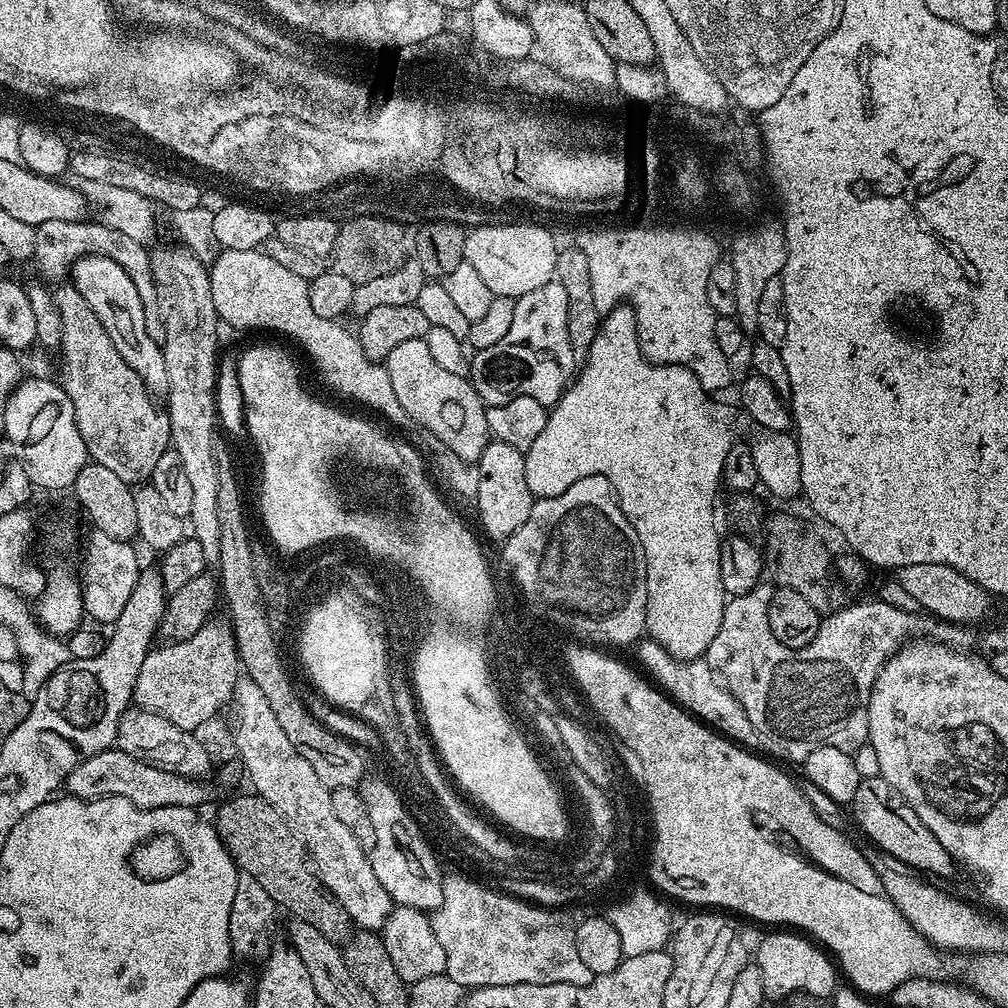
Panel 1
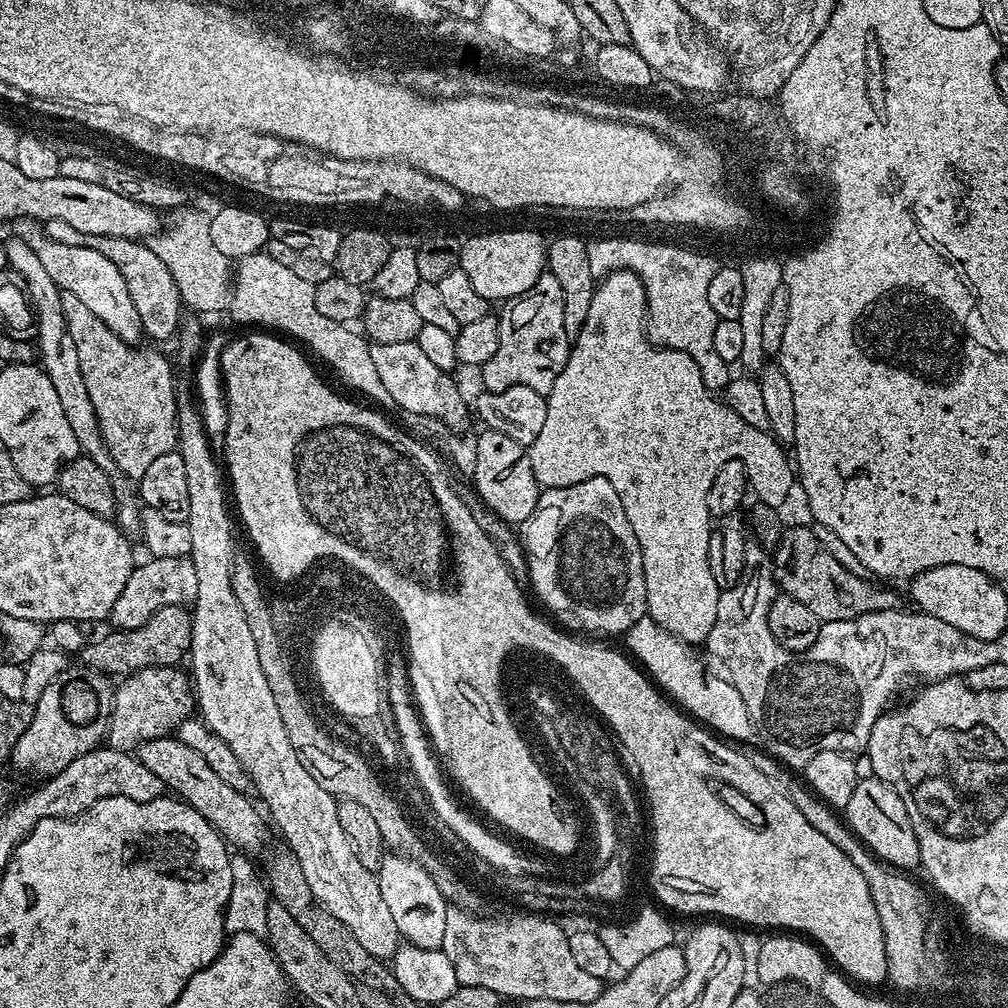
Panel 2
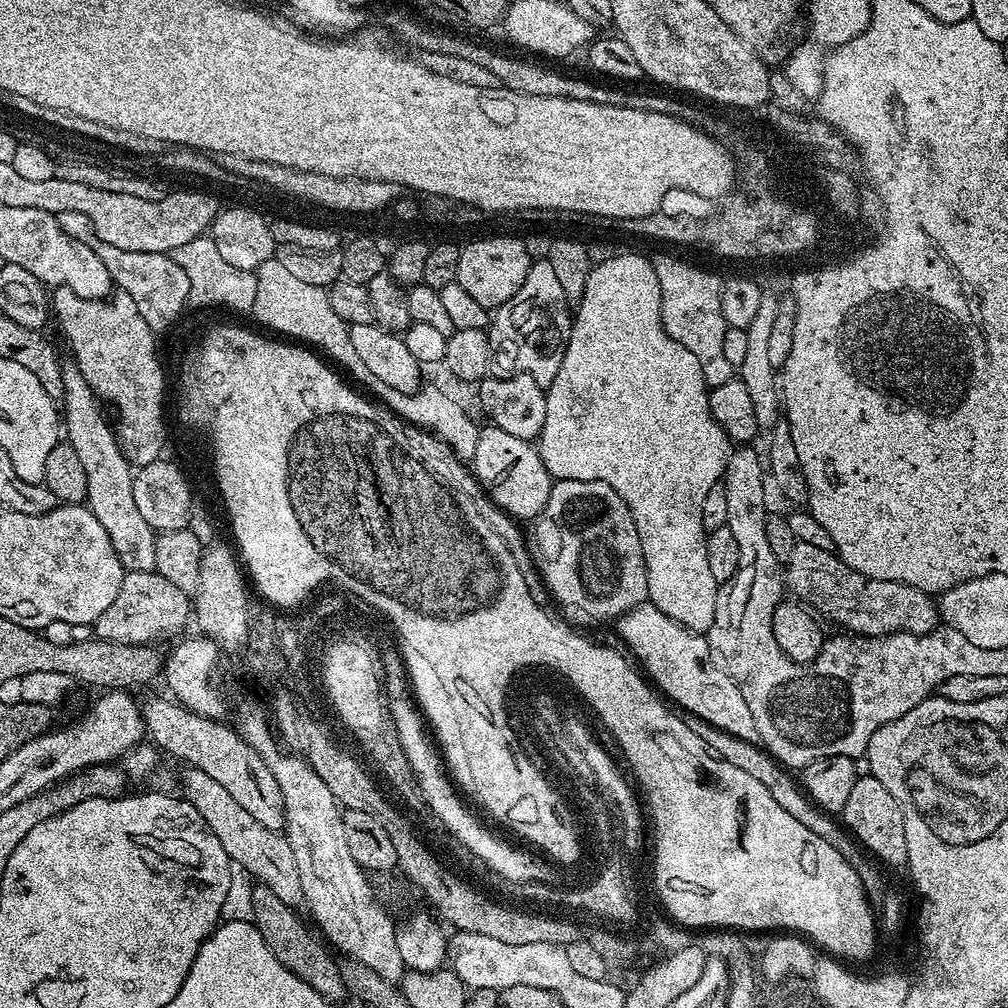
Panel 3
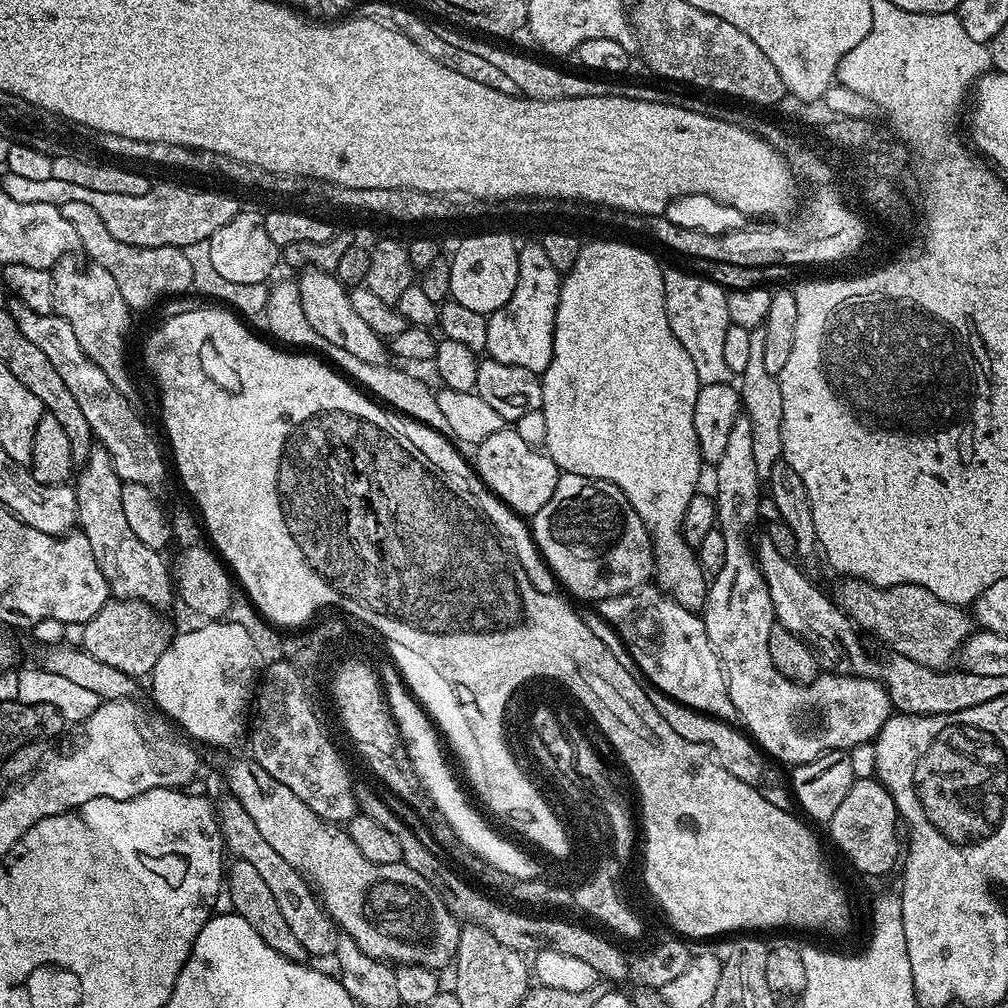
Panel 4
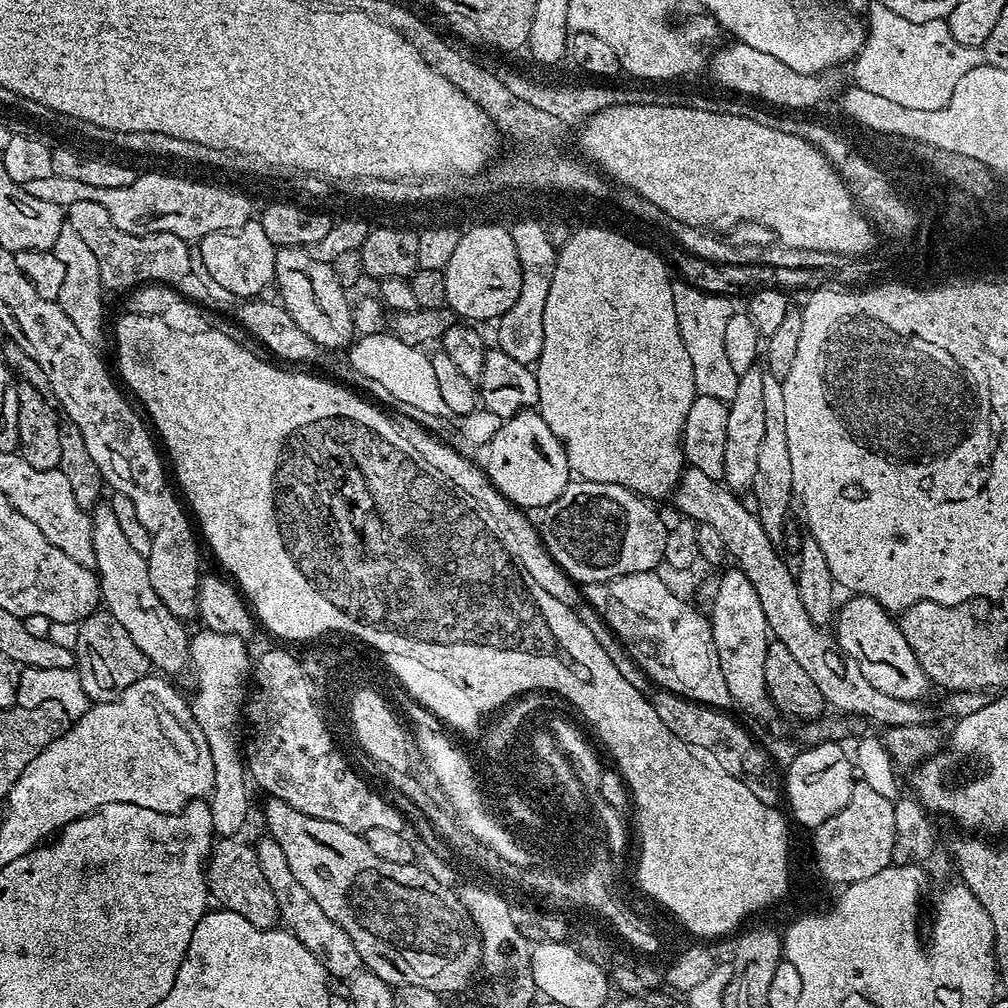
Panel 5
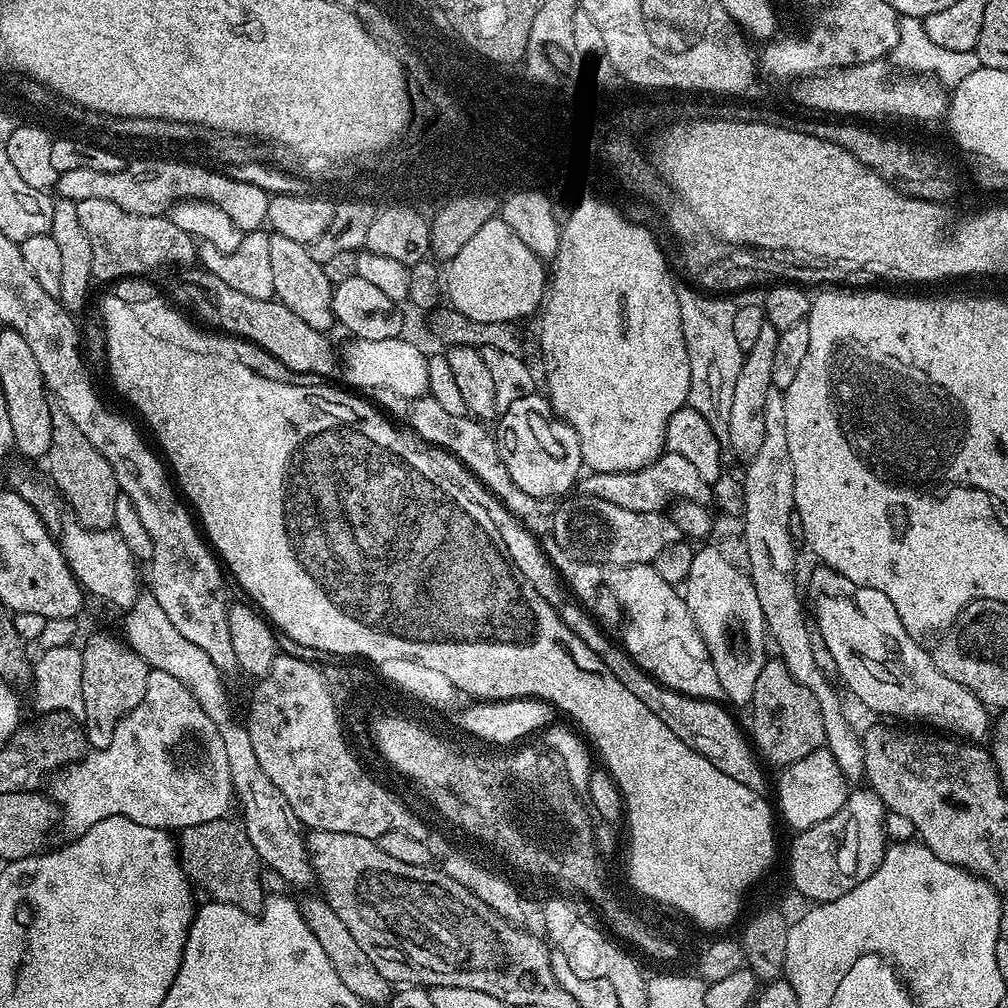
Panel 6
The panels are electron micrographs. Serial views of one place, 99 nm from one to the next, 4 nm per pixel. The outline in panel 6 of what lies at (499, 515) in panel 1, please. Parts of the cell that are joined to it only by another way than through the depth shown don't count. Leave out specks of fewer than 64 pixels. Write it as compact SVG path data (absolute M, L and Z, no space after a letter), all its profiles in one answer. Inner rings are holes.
M544 394L518 398L518 402L507 405L503 412L499 417L498 447L512 481L526 490L526 494L540 500L551 501L552 496L567 497L567 492L575 484L577 487L582 476L579 434L568 425L567 420L556 415L552 401Z

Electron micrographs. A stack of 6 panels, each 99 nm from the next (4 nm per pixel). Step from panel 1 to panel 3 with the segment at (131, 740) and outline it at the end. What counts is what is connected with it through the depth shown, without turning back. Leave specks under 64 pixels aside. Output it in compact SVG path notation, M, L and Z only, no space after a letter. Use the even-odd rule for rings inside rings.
M189 766L183 771L183 799L188 800L198 814L202 814L214 838L222 842L222 850L226 850L229 861L244 866L256 884L265 884L277 898L286 902L286 906L299 909L305 899L302 882L298 878L298 862L294 862L294 850L290 850L287 835L266 830L266 826L262 826L262 822L258 822L220 783L214 782L210 774L202 774L202 770Z

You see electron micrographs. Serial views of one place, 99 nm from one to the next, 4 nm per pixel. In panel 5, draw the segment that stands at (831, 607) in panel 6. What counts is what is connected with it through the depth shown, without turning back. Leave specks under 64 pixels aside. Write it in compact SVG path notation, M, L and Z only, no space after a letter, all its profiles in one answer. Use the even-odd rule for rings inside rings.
M852 594L847 598L849 600L839 605L834 616L834 640L840 651L856 663L858 670L866 674L870 686L882 690L882 694L923 701L930 689L928 675L922 670L914 650L910 650L910 642L906 642L899 623L888 613L891 611L881 601L869 596Z

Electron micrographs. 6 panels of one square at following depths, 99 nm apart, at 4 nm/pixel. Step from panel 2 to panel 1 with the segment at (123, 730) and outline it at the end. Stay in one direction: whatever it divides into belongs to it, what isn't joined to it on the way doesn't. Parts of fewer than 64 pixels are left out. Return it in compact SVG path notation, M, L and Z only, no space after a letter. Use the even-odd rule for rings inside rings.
M209 619L208 623L190 638L179 642L168 642L159 648L153 647L148 657L142 662L142 670L138 670L134 700L139 707L165 716L174 726L185 728L187 732L196 732L200 727L232 699L232 691L236 688L237 680L242 676L242 661L240 649L236 645L236 634L231 623Z

